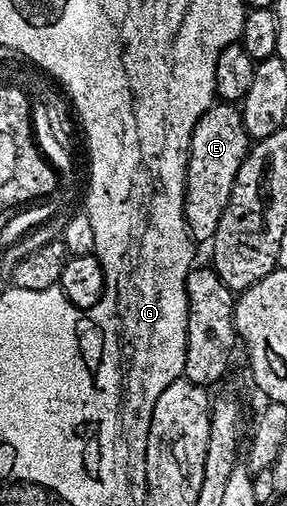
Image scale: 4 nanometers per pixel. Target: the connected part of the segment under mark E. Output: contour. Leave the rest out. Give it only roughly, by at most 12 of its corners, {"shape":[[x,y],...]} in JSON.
{"shape":[[219,101],[192,132],[186,227],[209,243],[251,145]]}

